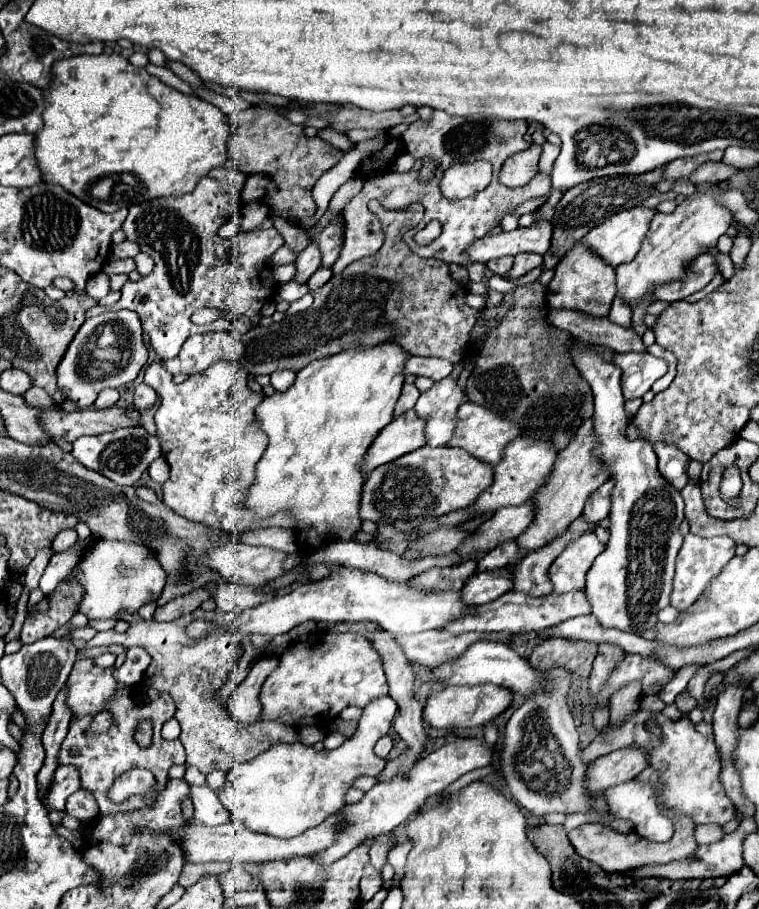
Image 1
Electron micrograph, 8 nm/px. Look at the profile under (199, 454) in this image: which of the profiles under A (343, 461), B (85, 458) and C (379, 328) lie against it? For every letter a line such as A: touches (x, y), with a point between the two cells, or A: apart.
A: touches (255, 475)
B: touches (159, 444)
C: touches (222, 361)

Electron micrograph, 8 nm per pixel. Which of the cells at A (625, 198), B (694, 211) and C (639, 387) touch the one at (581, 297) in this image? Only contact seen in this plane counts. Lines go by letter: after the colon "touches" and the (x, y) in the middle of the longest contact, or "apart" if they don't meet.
A: touches (567, 252)
B: touches (615, 281)
C: apart

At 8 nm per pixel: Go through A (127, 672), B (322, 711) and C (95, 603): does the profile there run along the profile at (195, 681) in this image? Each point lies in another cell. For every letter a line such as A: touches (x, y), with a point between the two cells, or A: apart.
A: touches (147, 653)
B: touches (278, 722)
C: touches (127, 613)

